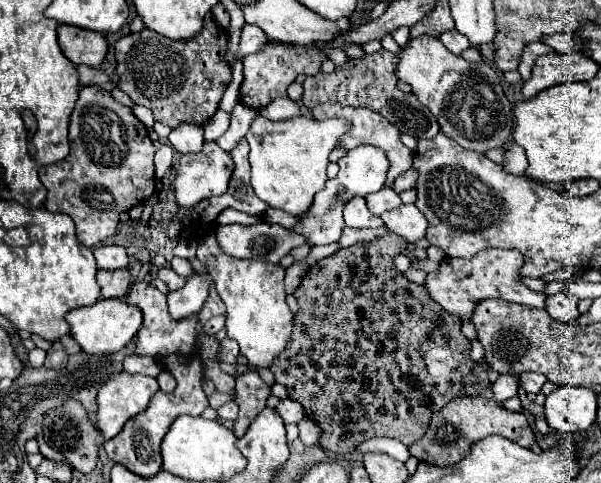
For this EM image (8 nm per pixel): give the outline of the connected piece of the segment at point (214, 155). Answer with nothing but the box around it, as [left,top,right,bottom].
[175,142,233,208]

